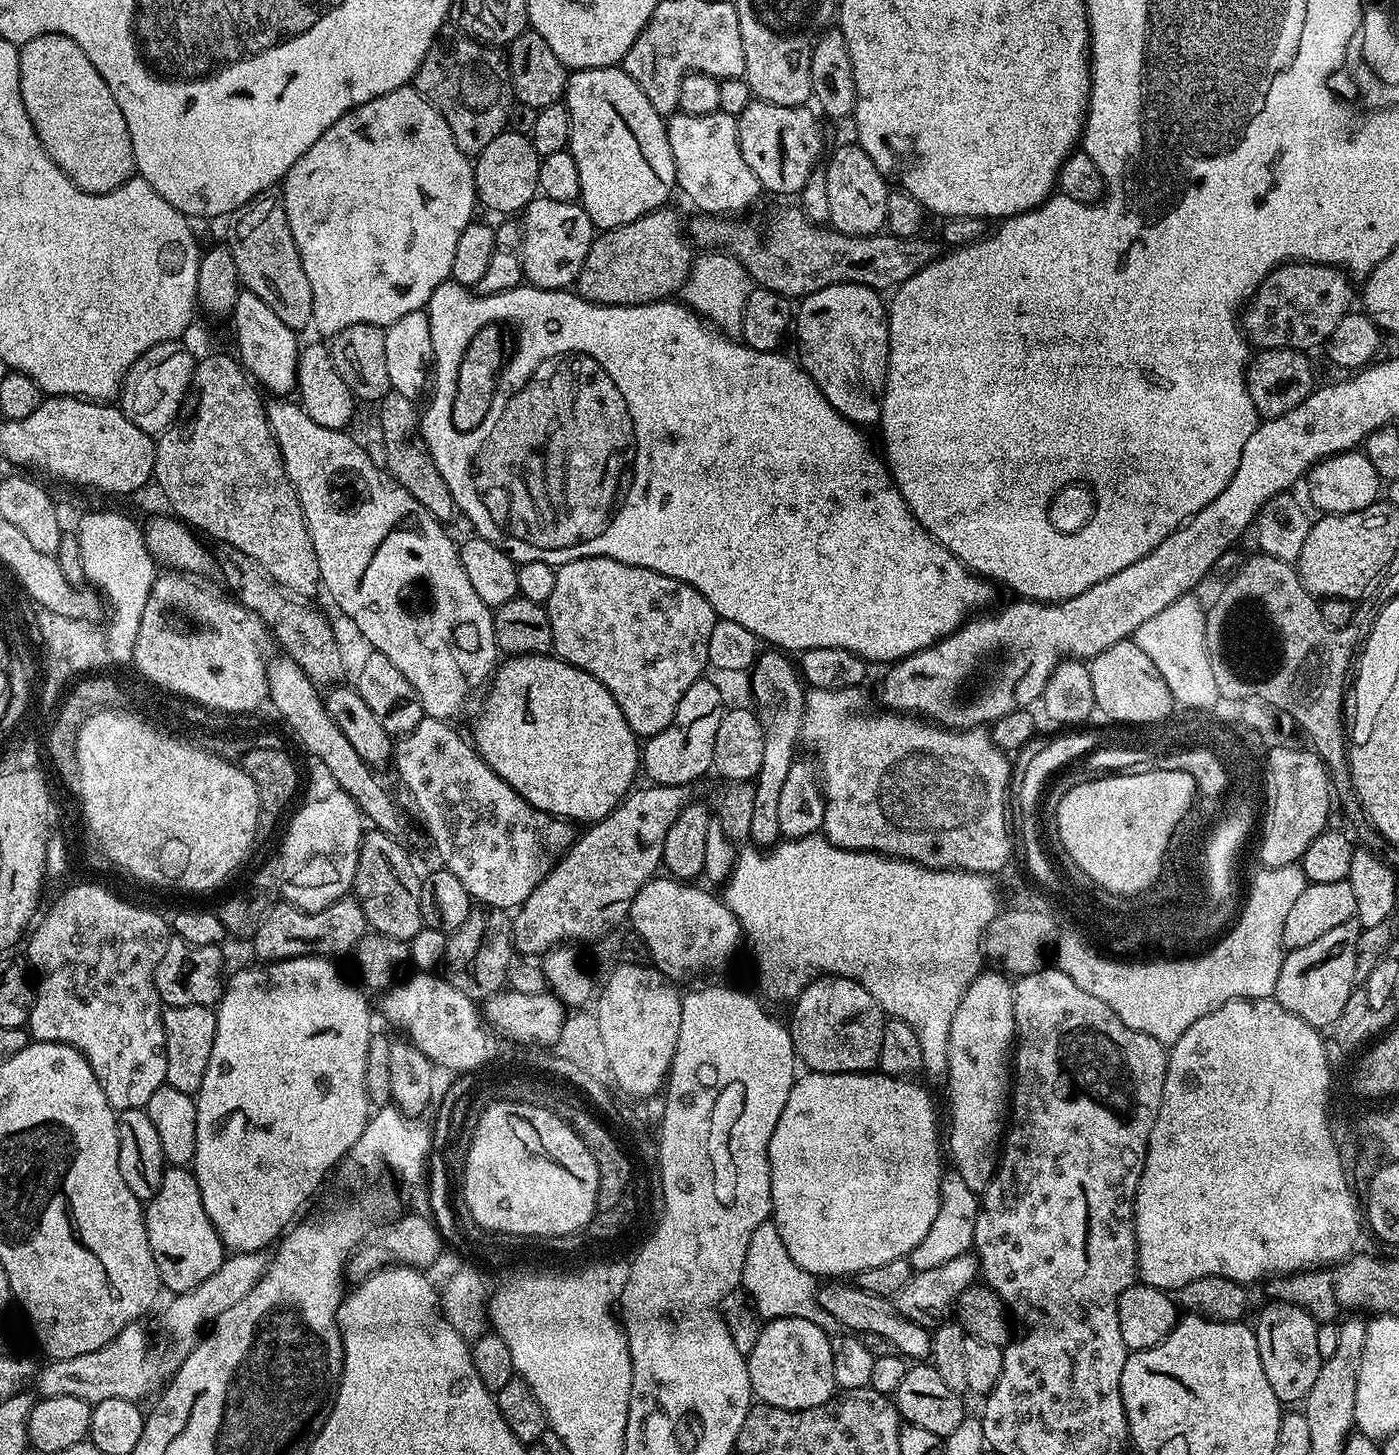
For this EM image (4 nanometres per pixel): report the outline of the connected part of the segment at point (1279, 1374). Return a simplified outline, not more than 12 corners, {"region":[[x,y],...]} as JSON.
{"region":[[1277,1299],[1254,1331],[1281,1405],[1310,1394],[1322,1363],[1318,1321]]}

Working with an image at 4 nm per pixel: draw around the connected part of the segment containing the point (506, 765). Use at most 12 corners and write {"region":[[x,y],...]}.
{"region":[[555,654],[495,669],[470,740],[530,807],[591,826],[642,748]]}

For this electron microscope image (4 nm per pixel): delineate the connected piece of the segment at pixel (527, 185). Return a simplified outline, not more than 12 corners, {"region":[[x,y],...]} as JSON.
{"region":[[505,130],[475,157],[476,198],[523,213],[540,192],[531,139]]}

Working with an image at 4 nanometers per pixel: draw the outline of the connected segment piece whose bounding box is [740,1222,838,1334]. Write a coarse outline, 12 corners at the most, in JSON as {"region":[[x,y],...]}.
{"region":[[760,1224],[740,1278],[765,1321],[836,1320],[817,1277],[790,1258],[776,1224]]}

